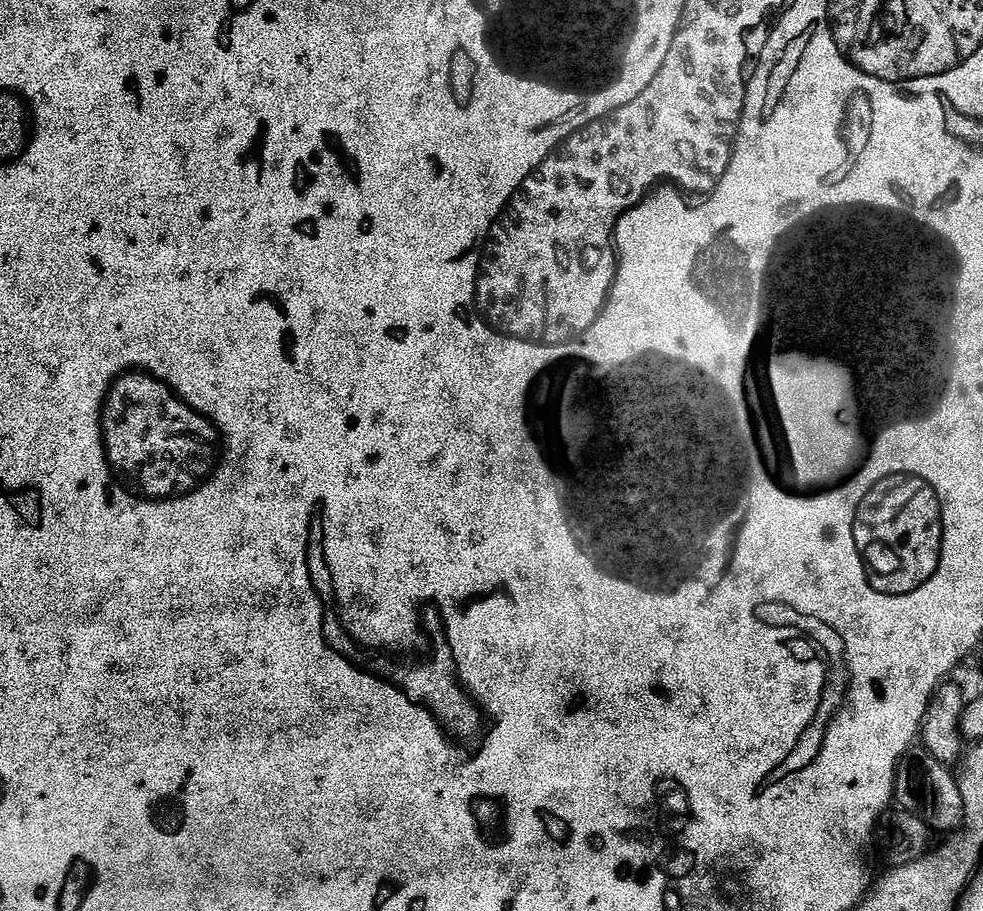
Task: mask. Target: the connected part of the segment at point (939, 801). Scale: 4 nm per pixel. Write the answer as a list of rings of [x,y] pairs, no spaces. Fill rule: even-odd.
[[[910,750],[900,759],[896,768],[895,803],[901,804],[903,811],[910,816],[917,816],[929,829],[936,828],[943,834],[951,834],[963,825],[964,803],[960,793],[959,779],[949,765],[938,762],[938,758],[923,750]]]

